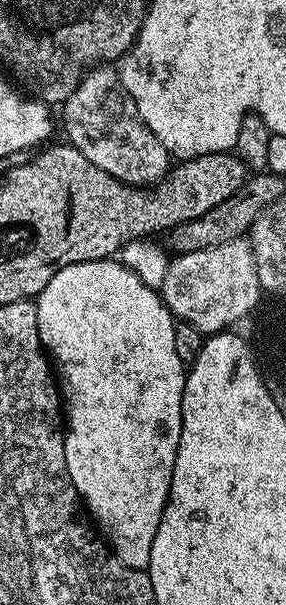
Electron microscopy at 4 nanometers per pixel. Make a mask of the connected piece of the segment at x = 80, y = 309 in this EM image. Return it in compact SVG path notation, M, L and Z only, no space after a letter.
M120 259L87 261L62 267L62 271L58 271L58 275L54 275L50 283L46 283L40 296L35 298L35 302L38 311L40 344L44 346L58 374L62 409L66 414L64 430L66 471L70 471L70 479L74 483L76 494L80 496L83 508L87 510L90 517L90 512L92 512L91 520L98 526L103 540L115 557L122 563L126 563L126 567L147 570L150 563L150 547L154 547L154 535L158 535L158 523L162 523L162 511L168 505L174 459L178 455L178 439L182 435L182 391L184 390L186 366L182 363L182 359L178 359L178 351L174 351L174 331L177 322L171 311L165 307L164 298L160 296L159 292L151 289L132 269L127 269L123 260Z

